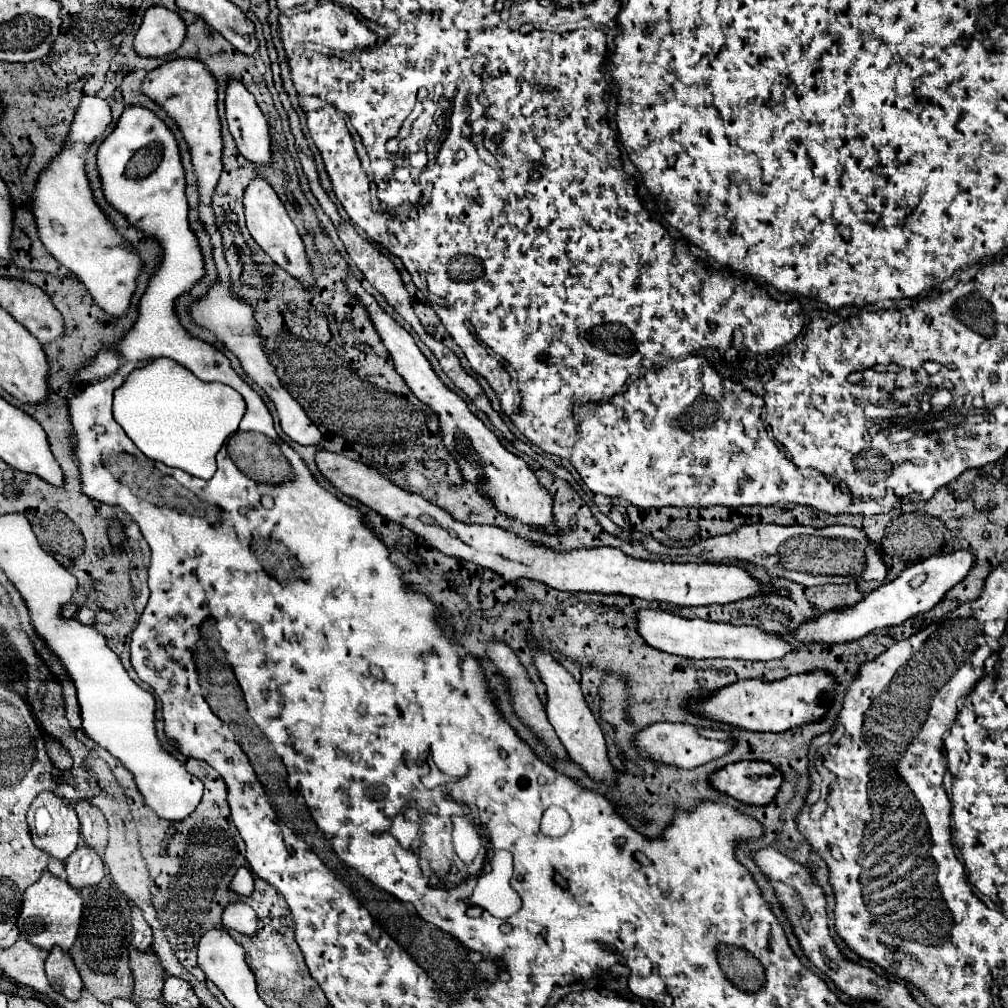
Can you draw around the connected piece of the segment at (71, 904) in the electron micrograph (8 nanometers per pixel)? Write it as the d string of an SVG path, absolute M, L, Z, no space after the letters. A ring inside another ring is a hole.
M44 871L42 877L26 889L22 913L18 917L18 927L28 937L28 941L38 945L40 949L50 951L54 945L60 945L62 949L68 951L78 937L80 921L82 921L82 897L78 889L54 877L50 871Z

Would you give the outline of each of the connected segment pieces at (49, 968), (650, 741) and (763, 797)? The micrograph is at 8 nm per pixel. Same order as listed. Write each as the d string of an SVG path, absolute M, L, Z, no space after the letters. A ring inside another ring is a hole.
M54 947L46 959L46 975L50 979L50 985L54 985L56 991L60 991L64 997L68 999L78 999L80 997L80 991L84 987L82 979L80 979L80 973L72 961L72 957Z
M654 723L638 733L640 753L646 753L646 757L654 757L654 761L678 765L684 769L694 769L720 759L730 753L730 749L734 749L734 735L718 727L696 727L690 723Z
M742 761L726 765L714 773L712 785L742 803L768 805L776 797L782 777L780 771L770 763Z

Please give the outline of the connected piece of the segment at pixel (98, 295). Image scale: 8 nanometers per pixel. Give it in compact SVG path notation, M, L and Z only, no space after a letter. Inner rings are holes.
M82 97L74 123L70 125L70 141L66 141L64 151L38 179L32 211L46 249L86 285L100 309L112 317L122 317L128 311L130 299L136 291L142 261L96 203L86 177L84 161L84 153L102 135L110 121L112 111L106 101L100 97Z

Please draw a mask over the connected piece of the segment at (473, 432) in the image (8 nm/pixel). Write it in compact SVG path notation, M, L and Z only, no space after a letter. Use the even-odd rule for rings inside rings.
M352 273L348 275L346 287L350 289L350 293L354 293L366 305L366 309L368 309L372 321L374 321L374 327L378 329L378 335L382 337L386 349L392 355L394 367L406 379L406 383L410 385L414 395L422 403L430 405L430 409L434 409L434 413L438 413L438 417L442 421L444 445L450 447L450 453L454 453L466 481L482 485L482 491L490 493L492 501L506 515L510 515L514 519L520 519L522 523L534 523L534 525L542 525L546 531L554 531L554 527L552 527L552 497L546 493L546 489L542 485L538 485L538 479L528 469L528 465L520 457L506 451L502 447L502 443L498 441L498 437L476 415L470 413L464 399L458 397L452 389L448 389L438 379L438 375L434 373L430 361L422 355L422 351L414 343L412 335L406 329L402 329L390 315L386 315L382 311L382 307L376 303L376 299L362 289L360 281Z

